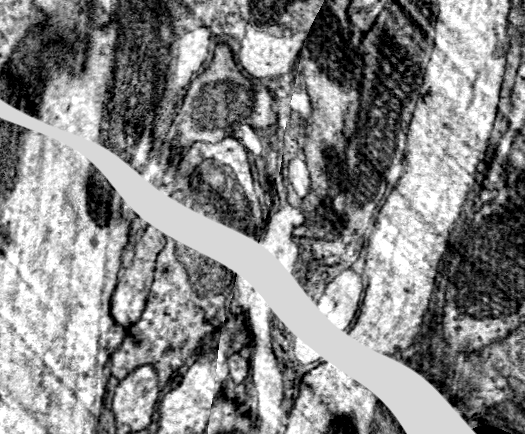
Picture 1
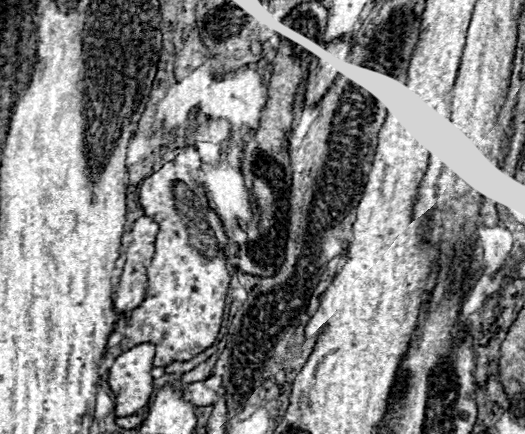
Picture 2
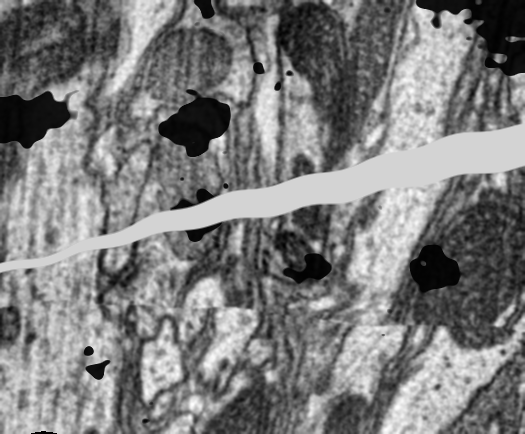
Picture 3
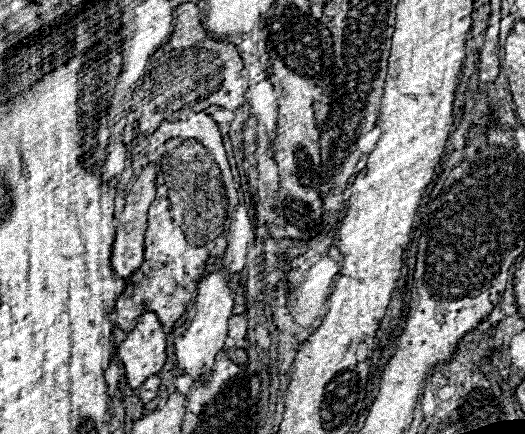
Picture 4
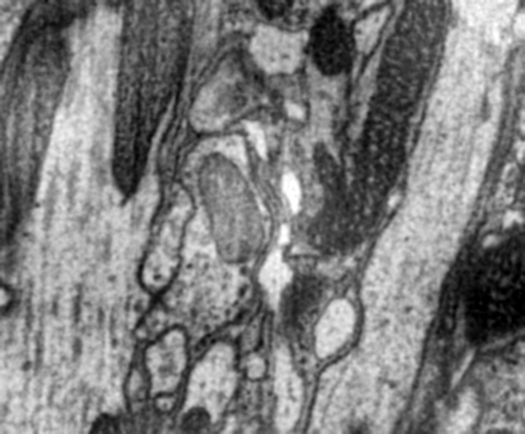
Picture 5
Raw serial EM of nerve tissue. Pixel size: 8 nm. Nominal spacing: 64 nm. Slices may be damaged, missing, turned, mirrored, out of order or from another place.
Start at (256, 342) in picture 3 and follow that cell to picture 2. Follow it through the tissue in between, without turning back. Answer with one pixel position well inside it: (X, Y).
(199, 394)

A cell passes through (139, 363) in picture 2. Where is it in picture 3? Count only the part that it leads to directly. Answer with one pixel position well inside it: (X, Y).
(161, 366)

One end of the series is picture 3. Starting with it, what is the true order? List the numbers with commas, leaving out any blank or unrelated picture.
3, 4, 1, 5, 2

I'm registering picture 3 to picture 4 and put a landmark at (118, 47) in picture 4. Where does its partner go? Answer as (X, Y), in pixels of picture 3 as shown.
(126, 26)

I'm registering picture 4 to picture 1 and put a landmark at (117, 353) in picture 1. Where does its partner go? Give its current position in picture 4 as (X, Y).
(118, 300)

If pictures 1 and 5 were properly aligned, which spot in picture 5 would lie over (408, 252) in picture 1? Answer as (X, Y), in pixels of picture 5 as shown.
(409, 276)

